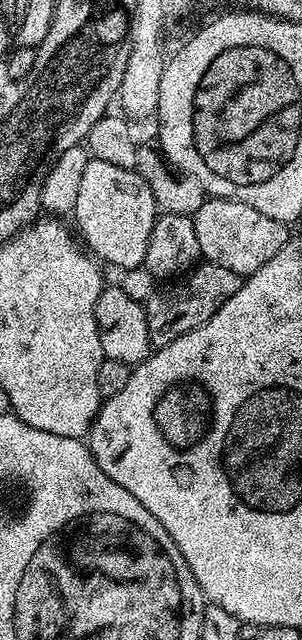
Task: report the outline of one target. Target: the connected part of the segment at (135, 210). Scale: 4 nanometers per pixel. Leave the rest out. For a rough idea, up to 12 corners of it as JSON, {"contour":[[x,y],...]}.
{"contour":[[88,160],[74,218],[89,254],[143,265],[157,216],[135,169]]}

